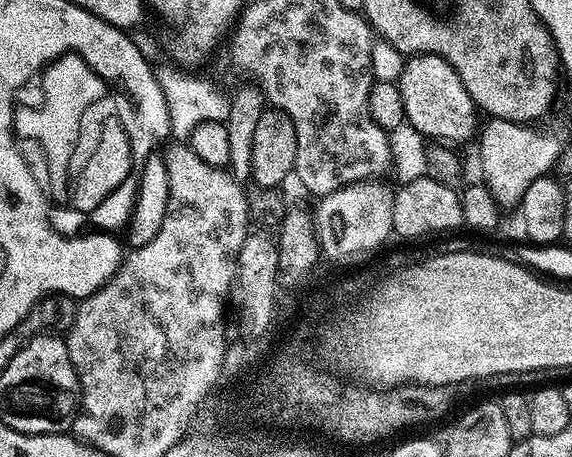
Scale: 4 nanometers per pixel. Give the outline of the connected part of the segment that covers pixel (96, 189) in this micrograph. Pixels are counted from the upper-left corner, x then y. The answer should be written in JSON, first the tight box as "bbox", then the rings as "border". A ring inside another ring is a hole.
{"bbox":[67,98,134,215],"border":[[[105,98],[90,106],[80,123],[79,139],[72,151],[67,178],[67,198],[70,206],[91,215],[107,195],[111,194],[132,172],[134,160],[130,151],[130,139],[114,111],[112,100]]]}

